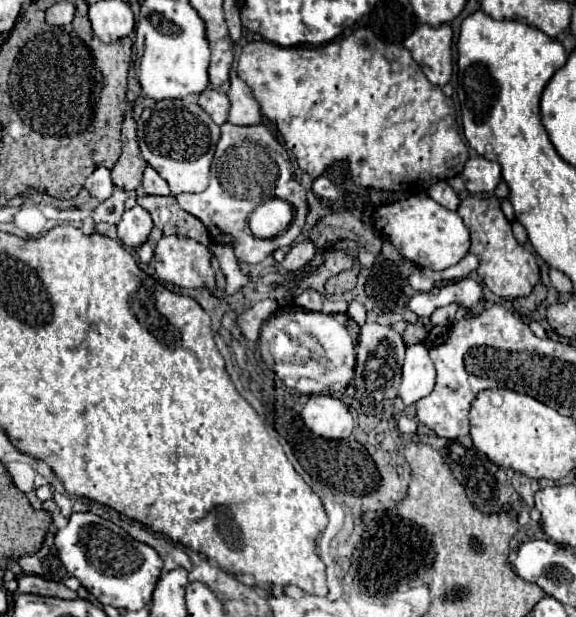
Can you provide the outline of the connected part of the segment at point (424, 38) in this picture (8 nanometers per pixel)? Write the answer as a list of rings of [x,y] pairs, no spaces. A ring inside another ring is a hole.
[[[421,24],[403,46],[411,52],[425,76],[435,86],[445,86],[453,74],[453,30],[449,24],[431,28]]]

